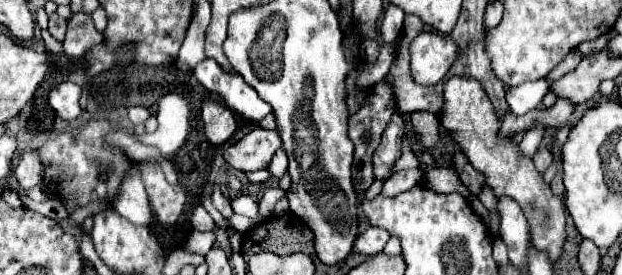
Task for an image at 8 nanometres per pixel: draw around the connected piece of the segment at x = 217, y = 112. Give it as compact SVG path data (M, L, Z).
M208 100L202 104L202 122L206 138L212 144L224 144L236 130L236 120L232 118L232 112L224 104Z

